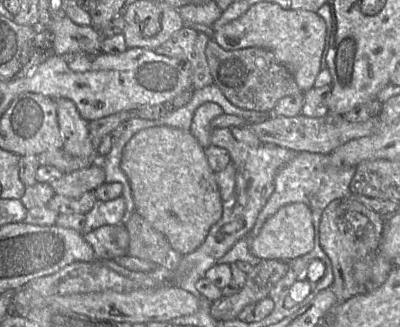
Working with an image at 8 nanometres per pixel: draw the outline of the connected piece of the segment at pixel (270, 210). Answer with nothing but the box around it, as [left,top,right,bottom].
[216,152,356,267]

